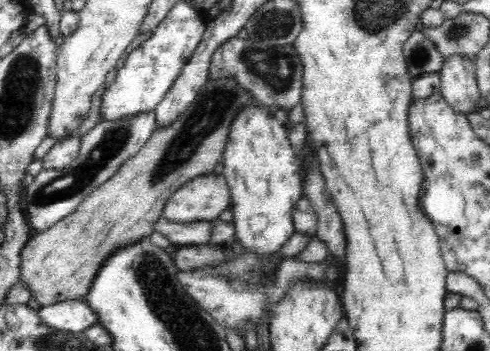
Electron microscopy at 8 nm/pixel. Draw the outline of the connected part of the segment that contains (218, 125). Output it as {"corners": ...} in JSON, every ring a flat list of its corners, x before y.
{"corners":[[218,78,218,80,208,80,200,89,200,92,194,99,194,102,191,102,191,105,187,107,187,109,183,111,183,113,180,114,178,118,174,120,174,122,155,129,151,134,151,137,146,141,146,144,144,144,144,146,142,146,142,148,138,151,138,154,132,156,130,159,127,159,122,166,115,171,114,175,107,179,106,182,102,183,102,186,95,187,94,190,92,190,90,194,88,194,86,198,84,198,82,202,75,207,74,211,60,219,58,222,55,222,54,226,50,226,48,230,39,231,38,233,32,235,30,240,28,240,28,242,22,247,20,253,21,277,19,278,19,281,25,282,26,286,29,286,31,297,38,302,40,308,43,306,58,304,58,302,64,302,64,300,78,300,83,298,89,291,93,278,96,277,98,272,100,272,100,268,104,266,104,262,106,262,108,258,112,257,114,253,120,250,120,248,126,248,126,246,137,244,141,238,149,237,154,231,153,224,159,219,162,211,165,208,165,202,168,201,169,198,172,197,182,185,185,185,193,178,212,173,214,167,221,162,222,154,229,135,230,125,233,124,237,114,240,113,242,109,246,108,248,104,252,104,252,102,255,102,253,96,247,90,244,90,233,78]]}

